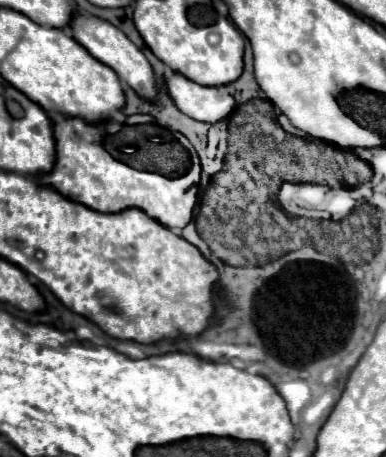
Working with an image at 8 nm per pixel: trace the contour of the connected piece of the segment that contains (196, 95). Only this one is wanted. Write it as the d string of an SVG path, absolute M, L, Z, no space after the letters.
M175 72L165 74L163 82L175 106L193 120L219 122L235 108L235 100L219 86L199 86Z

